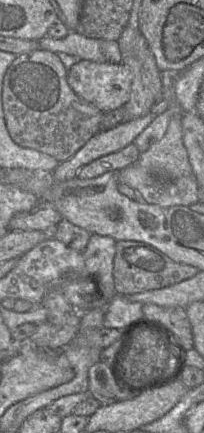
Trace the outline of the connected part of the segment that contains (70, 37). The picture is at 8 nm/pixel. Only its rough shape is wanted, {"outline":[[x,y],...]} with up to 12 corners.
{"outline":[[70,31],[64,38],[45,36],[42,49],[67,53],[78,59],[109,62],[103,39]]}

